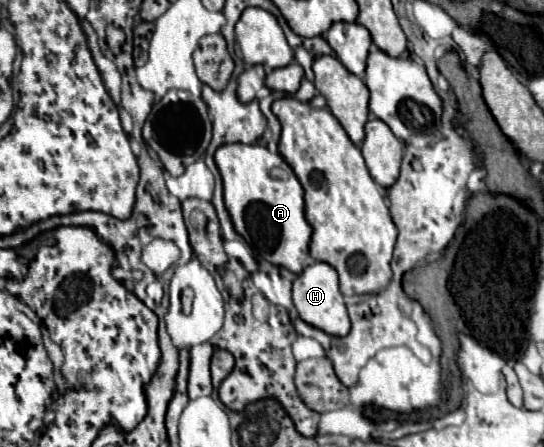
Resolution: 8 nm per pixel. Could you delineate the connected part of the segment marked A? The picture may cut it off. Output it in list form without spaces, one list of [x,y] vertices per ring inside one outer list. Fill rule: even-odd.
[[[261,144],[219,146],[215,152],[215,164],[223,178],[225,206],[233,218],[235,230],[247,240],[247,244],[255,250],[259,258],[275,266],[283,266],[295,274],[301,274],[309,258],[309,240],[313,228],[305,218],[303,188],[291,166],[283,160],[281,154],[273,154]],[[273,168],[285,168],[289,176],[285,180],[273,178]]]

